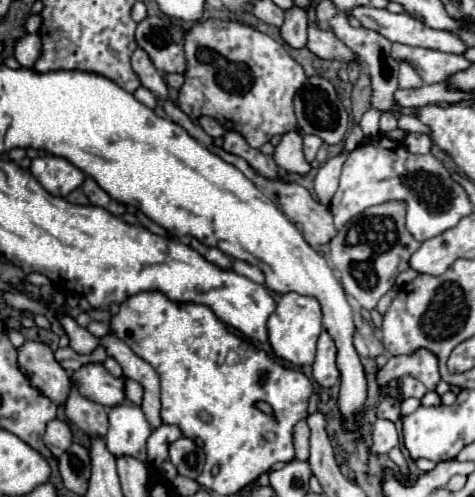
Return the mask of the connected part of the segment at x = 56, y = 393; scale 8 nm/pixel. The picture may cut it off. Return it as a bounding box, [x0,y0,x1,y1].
[18,341,70,403]

